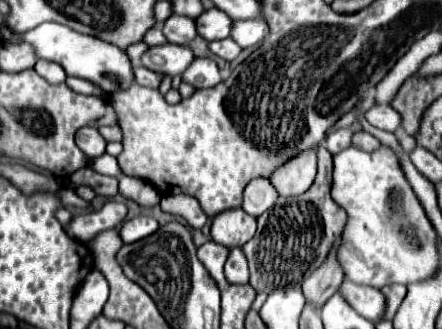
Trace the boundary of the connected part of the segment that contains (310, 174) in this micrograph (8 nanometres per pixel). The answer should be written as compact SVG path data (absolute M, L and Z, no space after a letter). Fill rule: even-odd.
M306 149L304 153L298 153L296 157L288 159L284 165L274 169L270 181L280 195L292 197L302 195L306 189L310 189L314 177L316 177L316 149Z

